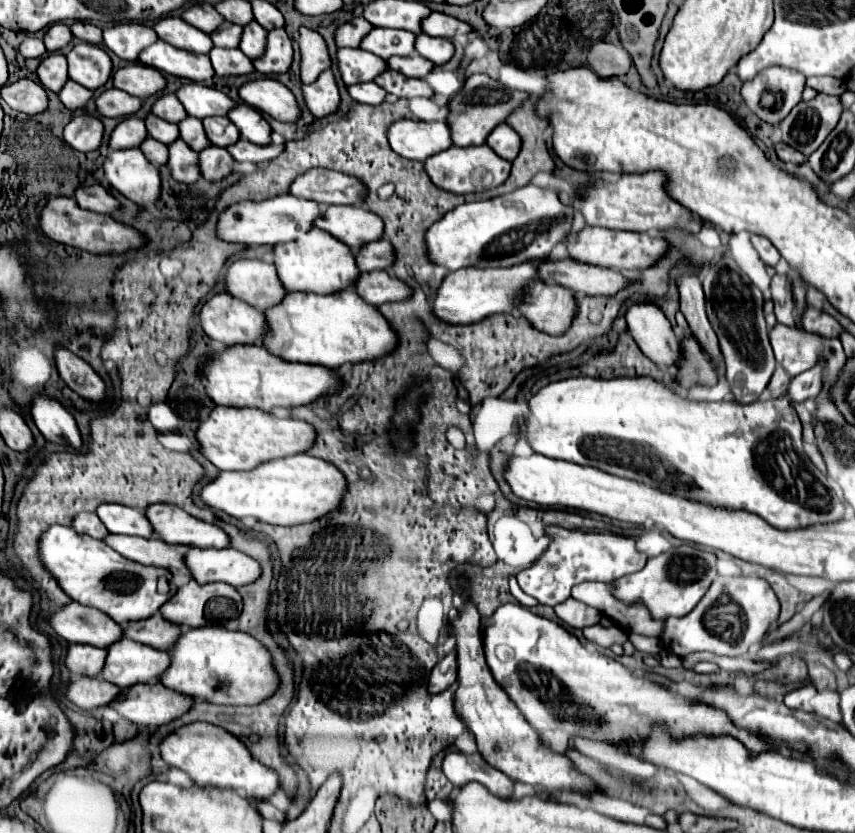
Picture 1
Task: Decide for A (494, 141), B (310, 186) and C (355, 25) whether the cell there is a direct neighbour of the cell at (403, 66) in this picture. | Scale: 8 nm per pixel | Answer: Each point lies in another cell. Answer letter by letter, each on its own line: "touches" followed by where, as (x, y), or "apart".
A: apart
B: apart
C: apart

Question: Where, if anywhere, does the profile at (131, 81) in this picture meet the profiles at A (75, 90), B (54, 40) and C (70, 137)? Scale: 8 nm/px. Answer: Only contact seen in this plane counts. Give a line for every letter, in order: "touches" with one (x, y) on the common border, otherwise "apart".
A: apart
B: apart
C: apart

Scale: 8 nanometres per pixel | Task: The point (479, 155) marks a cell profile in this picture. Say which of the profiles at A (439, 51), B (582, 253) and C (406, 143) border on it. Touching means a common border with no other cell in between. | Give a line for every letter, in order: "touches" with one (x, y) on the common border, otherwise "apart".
A: apart
B: apart
C: touches (437, 153)

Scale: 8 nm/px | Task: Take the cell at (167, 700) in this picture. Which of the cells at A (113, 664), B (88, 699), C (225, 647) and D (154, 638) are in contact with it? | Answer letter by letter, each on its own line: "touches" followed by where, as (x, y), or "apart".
A: touches (138, 682)
B: touches (115, 699)
C: touches (174, 690)
D: apart

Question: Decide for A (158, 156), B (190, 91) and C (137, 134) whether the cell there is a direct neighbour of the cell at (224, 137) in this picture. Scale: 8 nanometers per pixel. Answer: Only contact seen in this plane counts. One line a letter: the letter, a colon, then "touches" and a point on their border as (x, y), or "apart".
A: apart
B: touches (213, 115)
C: apart

